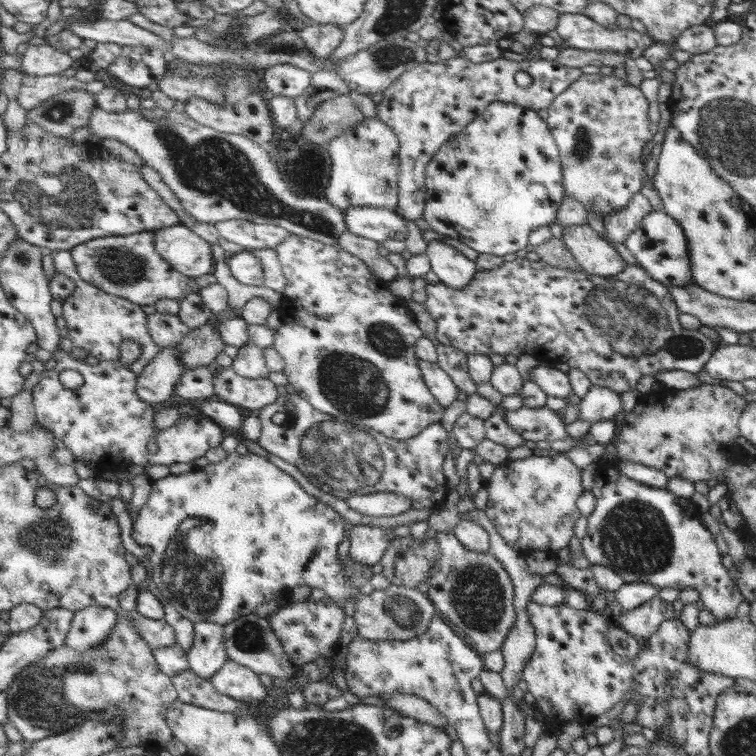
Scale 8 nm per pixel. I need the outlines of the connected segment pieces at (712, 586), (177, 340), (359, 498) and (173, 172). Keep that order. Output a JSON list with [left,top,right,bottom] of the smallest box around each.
[[581,476,750,622],[149,313,192,348],[346,492,414,517],[89,105,349,246]]

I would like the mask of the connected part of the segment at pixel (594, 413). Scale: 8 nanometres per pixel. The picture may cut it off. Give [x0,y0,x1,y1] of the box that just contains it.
[579,384,624,424]

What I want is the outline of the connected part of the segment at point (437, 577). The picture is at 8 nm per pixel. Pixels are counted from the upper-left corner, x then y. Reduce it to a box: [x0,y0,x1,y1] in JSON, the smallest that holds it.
[425,531,520,655]

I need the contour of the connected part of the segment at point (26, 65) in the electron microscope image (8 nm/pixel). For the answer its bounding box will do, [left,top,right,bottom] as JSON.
[22,41,74,76]

